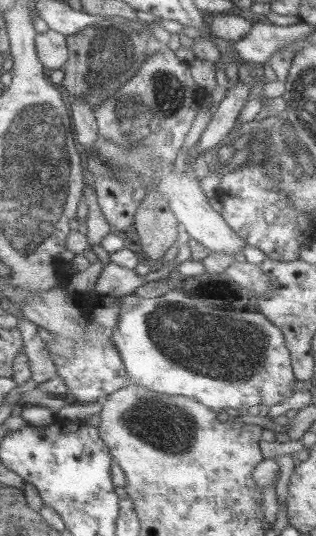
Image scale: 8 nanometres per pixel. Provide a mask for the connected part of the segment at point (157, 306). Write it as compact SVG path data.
M176 289L168 291L164 296L152 299L142 298L136 295L136 292L132 292L132 295L120 298L119 319L116 328L112 331L112 336L129 372L130 383L149 388L154 392L195 398L198 402L209 406L213 411L223 416L224 411L222 410L226 407L238 409L240 412L249 406L256 406L256 404L264 404L272 408L275 404L282 404L282 402L286 401L287 398L290 398L297 391L297 376L293 369L291 350L288 348L287 338L283 330L276 326L276 323L273 323L262 312L222 310L222 308L204 304L200 300L188 298L182 290Z

